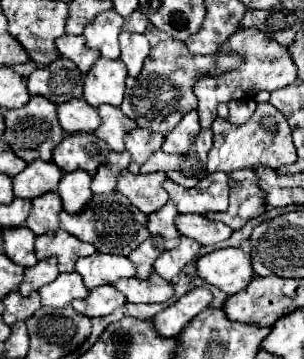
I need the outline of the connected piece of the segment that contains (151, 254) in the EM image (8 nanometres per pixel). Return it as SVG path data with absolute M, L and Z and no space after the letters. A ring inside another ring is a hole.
M151 235L133 253L129 253L129 261L137 269L137 273L135 273L137 279L147 279L149 277L149 273L153 271L153 261L163 253L161 245L163 245L161 237L153 237Z

